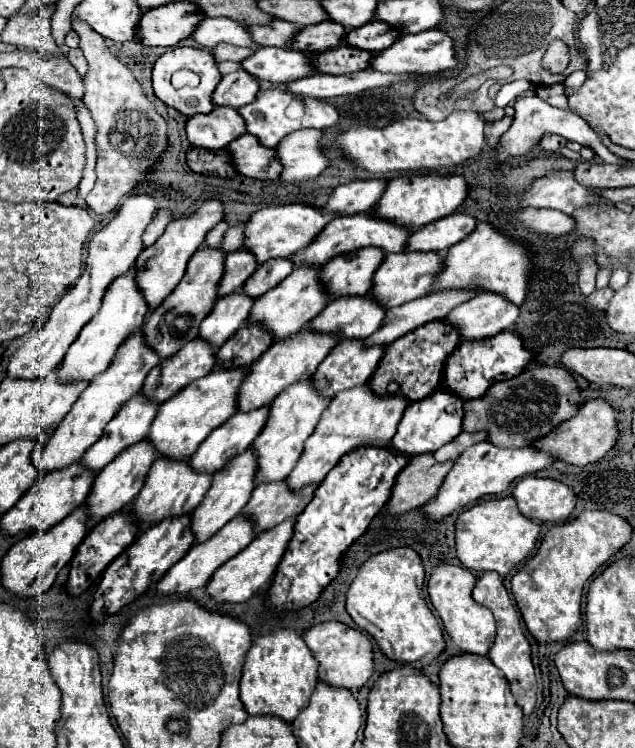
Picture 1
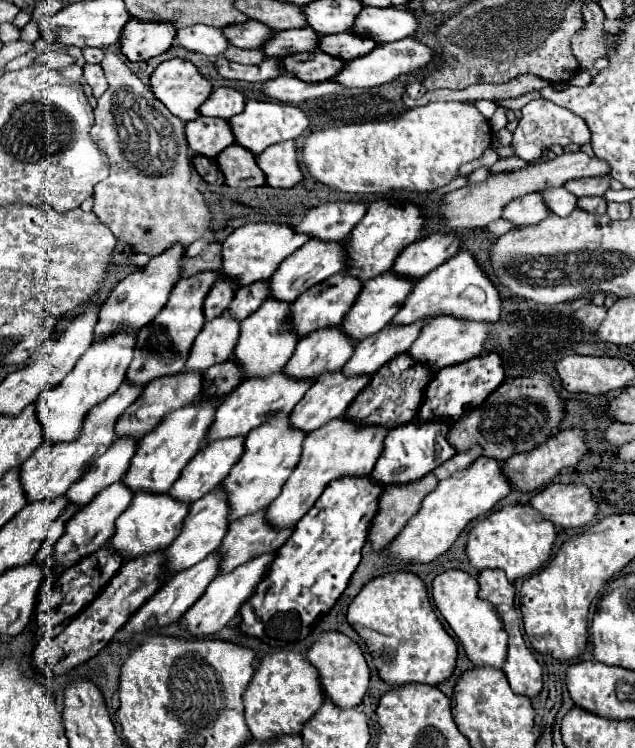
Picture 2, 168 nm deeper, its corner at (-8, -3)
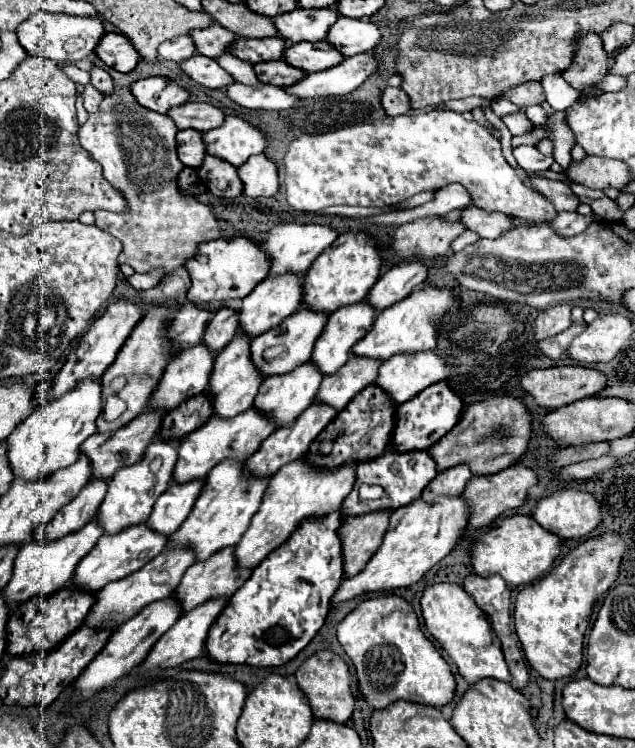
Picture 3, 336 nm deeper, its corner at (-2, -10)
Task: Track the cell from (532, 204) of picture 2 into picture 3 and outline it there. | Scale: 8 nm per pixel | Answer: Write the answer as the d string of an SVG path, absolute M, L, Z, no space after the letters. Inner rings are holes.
M468 206L460 212L460 222L476 232L480 238L498 238L498 234L512 228L510 216L506 214L490 214L484 210L478 210L476 206Z

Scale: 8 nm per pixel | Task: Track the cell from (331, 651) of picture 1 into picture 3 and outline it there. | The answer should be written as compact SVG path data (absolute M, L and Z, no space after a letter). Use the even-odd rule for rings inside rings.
M328 650L316 652L314 656L310 656L308 660L302 662L302 666L298 668L298 672L294 676L296 676L298 688L308 698L314 718L332 720L336 724L344 724L350 720L352 710L354 710L354 698L350 692L350 674L348 674L346 662L338 654L328 652Z

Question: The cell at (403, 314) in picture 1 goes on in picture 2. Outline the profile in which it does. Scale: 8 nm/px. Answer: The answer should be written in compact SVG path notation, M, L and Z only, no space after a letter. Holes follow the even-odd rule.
M428 317L428 319L424 319L424 321L416 321L416 323L410 323L410 325L386 325L380 333L376 333L376 335L370 335L370 337L366 337L366 339L362 339L360 343L358 343L358 347L356 347L356 353L352 355L352 359L344 365L344 373L348 373L348 375L374 375L384 363L388 363L394 355L400 355L400 353L404 353L404 351L408 351L410 349L410 345L418 339L418 335L420 335L420 329L428 323L428 321L434 321L432 317Z

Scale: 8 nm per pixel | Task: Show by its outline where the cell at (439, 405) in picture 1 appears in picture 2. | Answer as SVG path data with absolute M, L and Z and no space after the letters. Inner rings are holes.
M434 419L434 421L426 421L426 423L412 421L412 423L390 429L388 437L384 441L384 451L382 451L376 467L372 469L372 479L376 479L382 485L410 483L410 481L424 477L426 473L434 471L440 463L444 463L446 459L456 455L456 447L452 447L452 443L448 441L450 427L452 427L452 421Z

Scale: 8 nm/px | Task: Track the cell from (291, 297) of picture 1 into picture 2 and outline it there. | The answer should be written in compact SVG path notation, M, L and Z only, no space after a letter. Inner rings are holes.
M268 297L258 311L254 311L240 323L240 339L234 355L244 363L244 367L248 367L248 375L268 375L272 371L278 371L292 357L300 337L296 335L294 325L288 319L290 307L292 303L288 301Z

